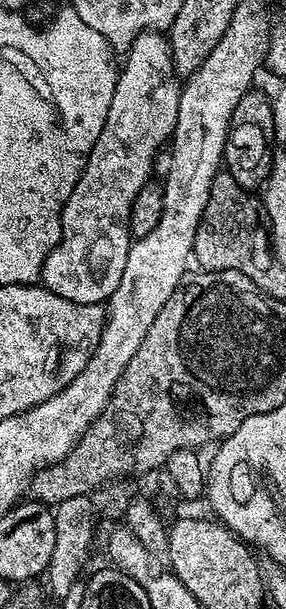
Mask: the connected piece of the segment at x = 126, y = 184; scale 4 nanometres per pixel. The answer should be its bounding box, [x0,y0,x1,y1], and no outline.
[40,31,183,305]

